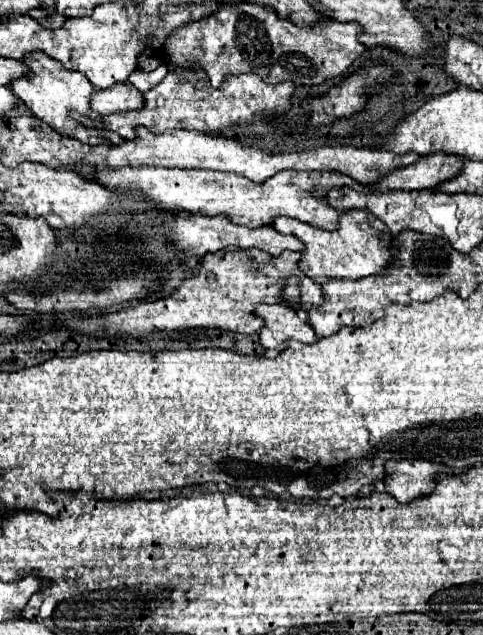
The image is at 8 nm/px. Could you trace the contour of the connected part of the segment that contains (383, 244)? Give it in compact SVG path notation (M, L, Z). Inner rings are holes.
M350 210L340 218L338 230L332 232L320 230L316 226L308 226L304 222L300 224L290 218L276 218L274 228L280 230L282 234L298 236L306 244L306 250L302 252L302 260L300 260L300 270L318 284L324 284L330 278L360 280L366 276L384 274L384 270L392 262L392 252L390 252L392 236L384 226L384 222L378 220L374 214L370 214L368 210Z

